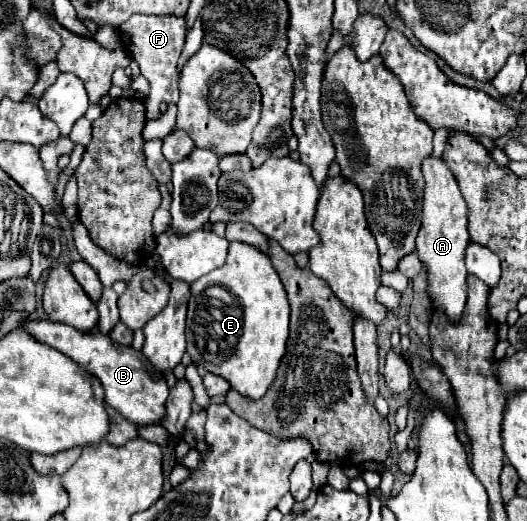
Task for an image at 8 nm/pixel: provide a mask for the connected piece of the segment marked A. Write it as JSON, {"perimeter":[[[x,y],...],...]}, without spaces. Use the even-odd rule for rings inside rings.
{"perimeter":[[[430,156],[422,162],[422,172],[426,180],[424,188],[424,208],[422,208],[422,226],[416,236],[416,254],[428,270],[428,296],[434,308],[442,308],[448,320],[456,322],[466,304],[466,266],[464,252],[470,244],[466,230],[466,202],[460,194],[458,182],[448,166]]]}

